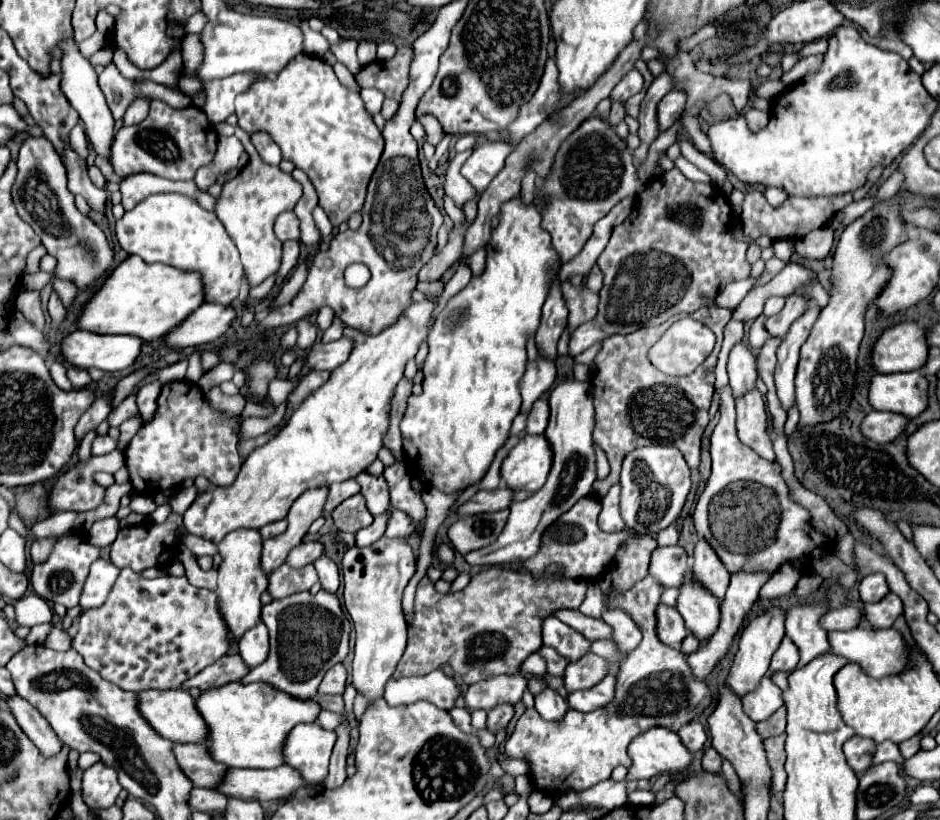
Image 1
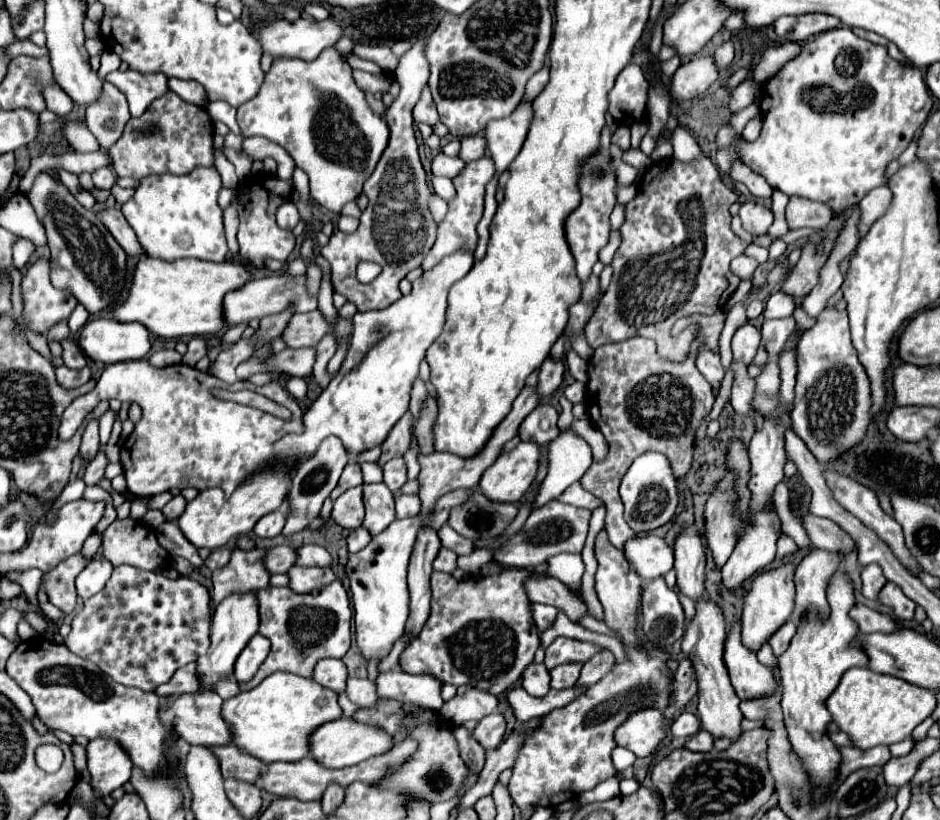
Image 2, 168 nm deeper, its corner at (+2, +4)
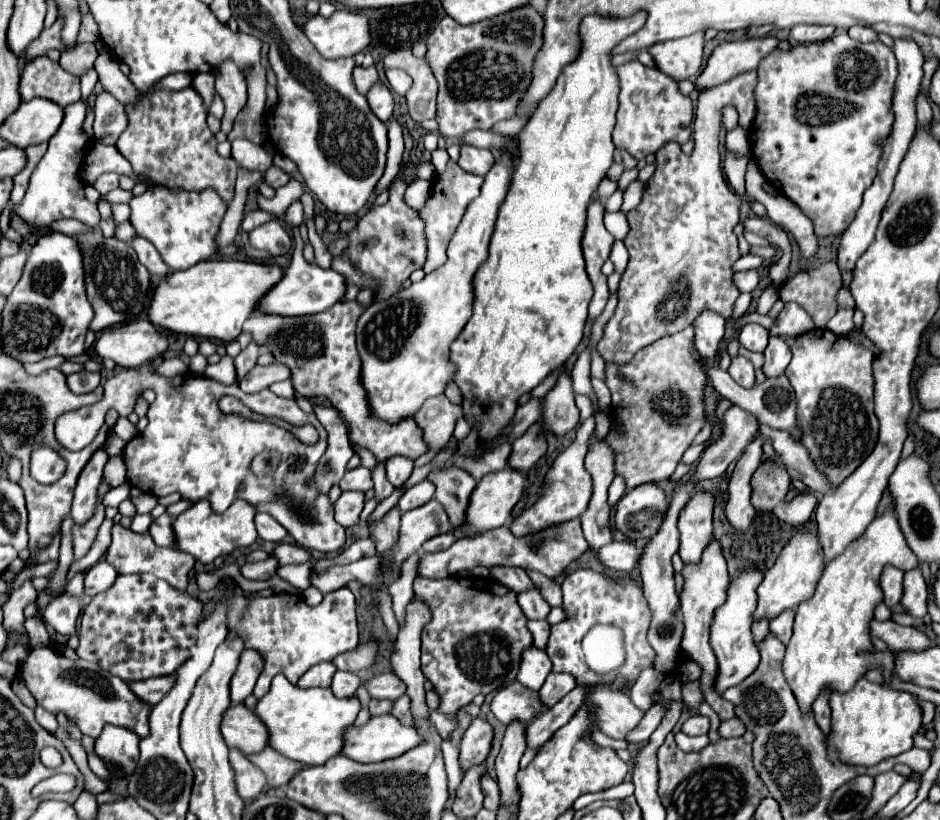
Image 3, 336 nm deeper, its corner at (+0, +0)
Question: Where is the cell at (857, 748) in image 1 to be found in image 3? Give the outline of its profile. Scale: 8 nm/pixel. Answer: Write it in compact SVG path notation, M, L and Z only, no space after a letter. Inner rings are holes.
M825 692L825 696L819 696L813 702L813 716L815 716L817 726L823 730L823 734L831 732L831 708L827 704L829 702L829 694L831 692Z

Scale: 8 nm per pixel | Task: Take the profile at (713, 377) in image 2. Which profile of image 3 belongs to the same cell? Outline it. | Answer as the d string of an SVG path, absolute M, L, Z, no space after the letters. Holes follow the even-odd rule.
M705 310L695 322L695 348L705 362L711 362L719 354L719 342L725 332L725 318Z

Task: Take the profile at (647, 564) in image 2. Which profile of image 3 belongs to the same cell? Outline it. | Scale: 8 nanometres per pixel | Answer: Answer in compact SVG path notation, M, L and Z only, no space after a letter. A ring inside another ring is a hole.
M611 542L599 552L599 560L609 570L617 572L633 572L639 566L641 560L641 548L637 548L633 542Z

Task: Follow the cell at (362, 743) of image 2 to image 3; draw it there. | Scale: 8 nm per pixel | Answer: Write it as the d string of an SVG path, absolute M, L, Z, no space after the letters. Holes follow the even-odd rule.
M383 714L383 716L369 718L369 722L363 726L349 726L343 732L343 752L341 754L345 754L347 758L355 762L381 762L381 760L401 756L403 752L417 746L419 742L421 742L421 736L417 736L415 728L401 726L391 714Z

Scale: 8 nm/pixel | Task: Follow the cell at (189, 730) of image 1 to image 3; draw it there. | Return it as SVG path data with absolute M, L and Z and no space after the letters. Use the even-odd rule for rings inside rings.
M243 704L229 706L225 710L223 720L221 720L221 734L225 738L227 748L237 748L237 750L245 752L245 756L259 752L267 746L265 744L265 740L267 740L265 726Z

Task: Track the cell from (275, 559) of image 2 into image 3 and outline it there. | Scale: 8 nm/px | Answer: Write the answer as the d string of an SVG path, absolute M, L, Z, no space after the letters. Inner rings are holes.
M269 556L263 562L253 562L253 564L243 564L241 566L241 574L249 580L269 580L271 576L275 576L279 568L279 560L275 556Z

